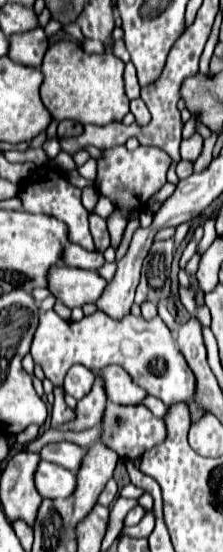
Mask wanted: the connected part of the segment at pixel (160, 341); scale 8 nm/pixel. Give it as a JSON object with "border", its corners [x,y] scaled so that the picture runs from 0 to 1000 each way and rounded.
{"border":[[[448,560],[368,582],[287,582],[242,563],[206,563],[170,571],[170,596],[143,614],[135,643],[152,647],[152,658],[179,658],[206,683],[242,697],[278,697],[287,679],[323,661],[381,661],[395,668],[457,668],[502,658],[556,665],[592,690],[655,705],[664,716],[709,719],[735,726],[735,734],[771,734],[798,726],[852,730],[861,763],[897,759],[897,741],[861,730],[879,690],[870,676],[843,668],[816,639],[780,625],[780,614],[762,607],[762,596],[717,574],[691,574],[655,582],[637,571],[574,567],[556,578],[511,582]]]}

